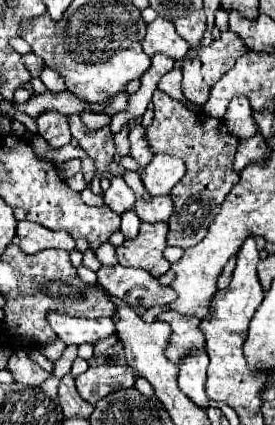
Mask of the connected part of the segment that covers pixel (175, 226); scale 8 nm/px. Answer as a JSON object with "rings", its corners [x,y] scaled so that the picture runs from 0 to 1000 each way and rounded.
{"rings":[[[582,209],[560,219],[553,242],[560,289],[531,299],[524,318],[545,355],[618,360],[676,384],[676,412],[618,449],[618,459],[633,464],[633,501],[611,515],[611,576],[676,586],[691,576],[713,576],[749,553],[749,529],[764,529],[764,515],[778,515],[778,501],[793,501],[822,459],[865,431],[865,412],[844,398],[865,327],[829,313],[807,280],[778,280],[749,266],[705,266]]]}

